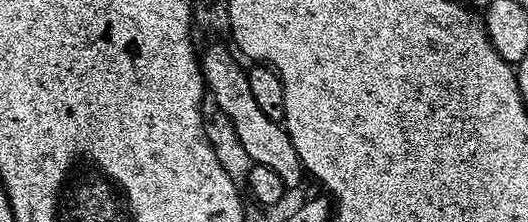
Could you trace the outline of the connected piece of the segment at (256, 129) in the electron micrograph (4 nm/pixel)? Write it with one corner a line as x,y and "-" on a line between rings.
217,43
214,47
200,52
201,76
205,79
208,94
211,99
213,95
218,109
229,118
229,123
233,126
233,135
237,138
242,153
249,158
248,162
272,169
279,176
279,181
285,183
286,188
293,189
300,185
301,179
306,178
305,166
299,161
299,153
295,153
295,145
291,145
291,137
285,132
284,126
271,121
271,117
267,117
267,113
259,109
255,97
251,97
246,68
244,66
241,68
237,64
238,56
228,46
226,47

